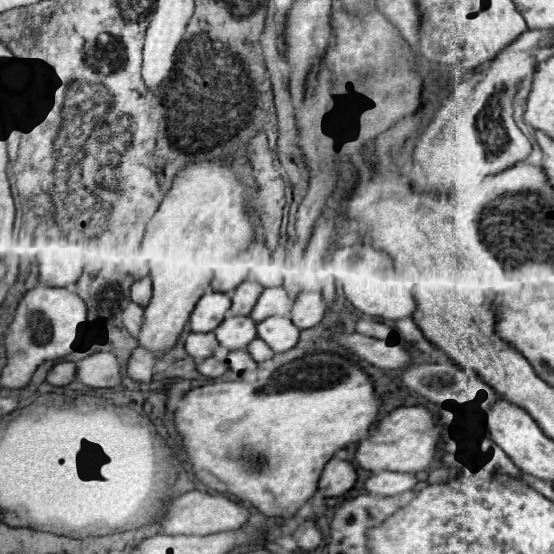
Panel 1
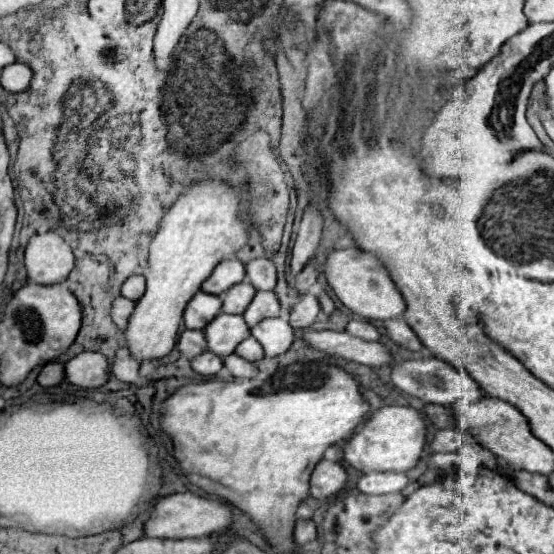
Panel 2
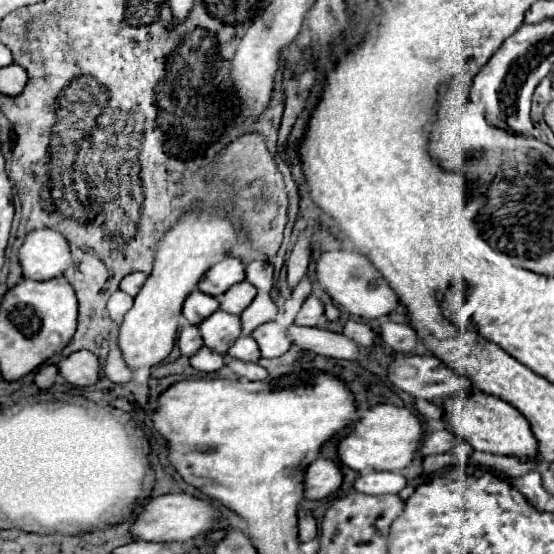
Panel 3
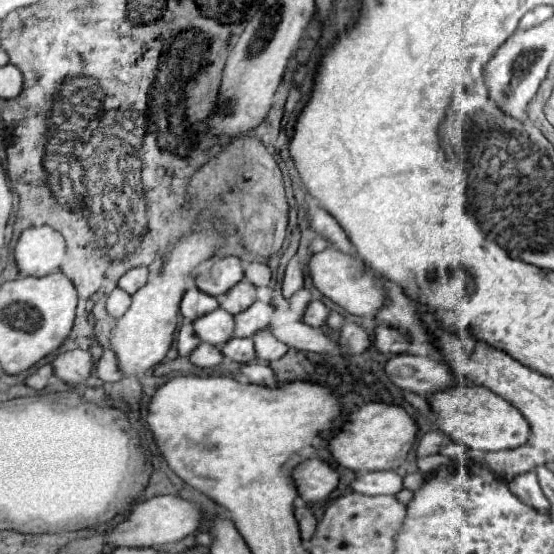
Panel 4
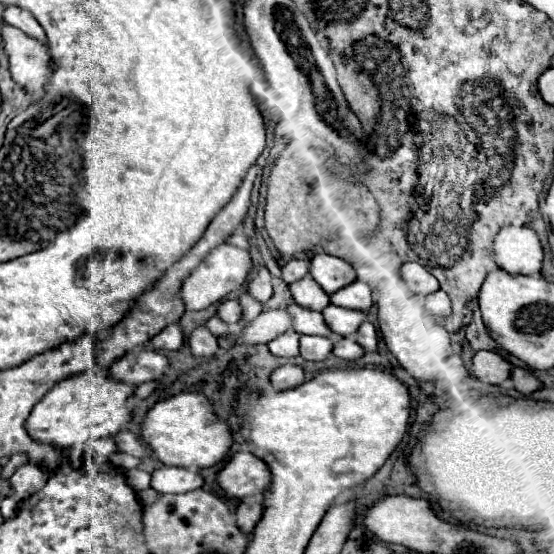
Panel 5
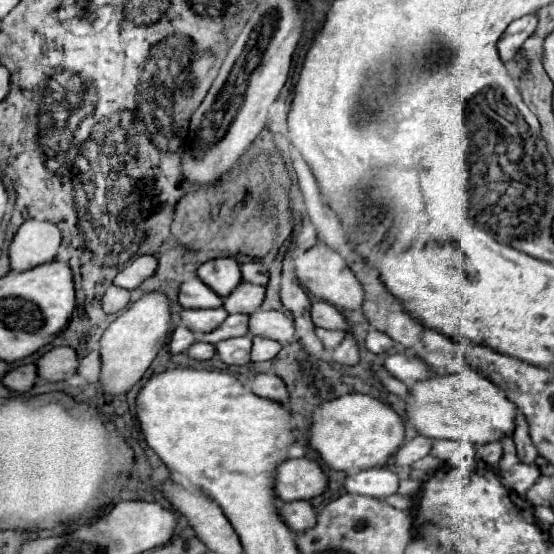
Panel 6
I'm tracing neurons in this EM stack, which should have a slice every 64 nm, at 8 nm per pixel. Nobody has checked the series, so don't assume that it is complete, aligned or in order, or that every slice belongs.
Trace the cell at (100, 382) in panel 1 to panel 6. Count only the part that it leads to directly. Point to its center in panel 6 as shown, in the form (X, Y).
(58, 365)

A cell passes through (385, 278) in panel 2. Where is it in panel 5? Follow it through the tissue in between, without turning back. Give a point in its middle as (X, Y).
(225, 269)

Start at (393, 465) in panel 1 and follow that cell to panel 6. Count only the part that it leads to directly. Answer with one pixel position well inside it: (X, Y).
(350, 433)

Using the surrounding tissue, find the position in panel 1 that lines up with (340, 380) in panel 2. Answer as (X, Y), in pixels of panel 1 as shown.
(345, 380)

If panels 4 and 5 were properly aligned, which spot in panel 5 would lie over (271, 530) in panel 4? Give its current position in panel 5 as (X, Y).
(280, 527)

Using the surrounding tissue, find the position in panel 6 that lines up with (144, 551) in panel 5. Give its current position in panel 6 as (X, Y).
(407, 553)

